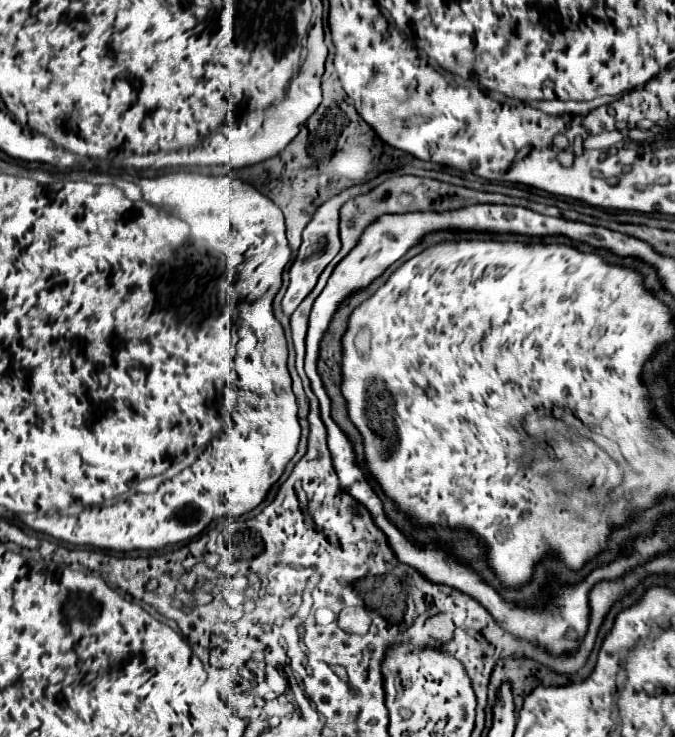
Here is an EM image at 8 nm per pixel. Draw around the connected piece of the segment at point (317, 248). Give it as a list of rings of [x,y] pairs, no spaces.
[[[351,187],[339,195],[335,195],[333,199],[329,199],[327,203],[323,203],[317,213],[313,215],[311,223],[305,227],[303,231],[303,243],[301,243],[301,249],[299,249],[299,255],[295,259],[295,263],[291,265],[291,283],[289,283],[289,289],[283,297],[283,313],[287,317],[293,315],[293,311],[299,307],[299,303],[313,291],[319,275],[323,273],[323,269],[331,263],[331,259],[339,253],[341,249],[341,239],[339,239],[339,209],[345,201],[353,199],[355,197],[355,189],[363,189],[363,187]]]

